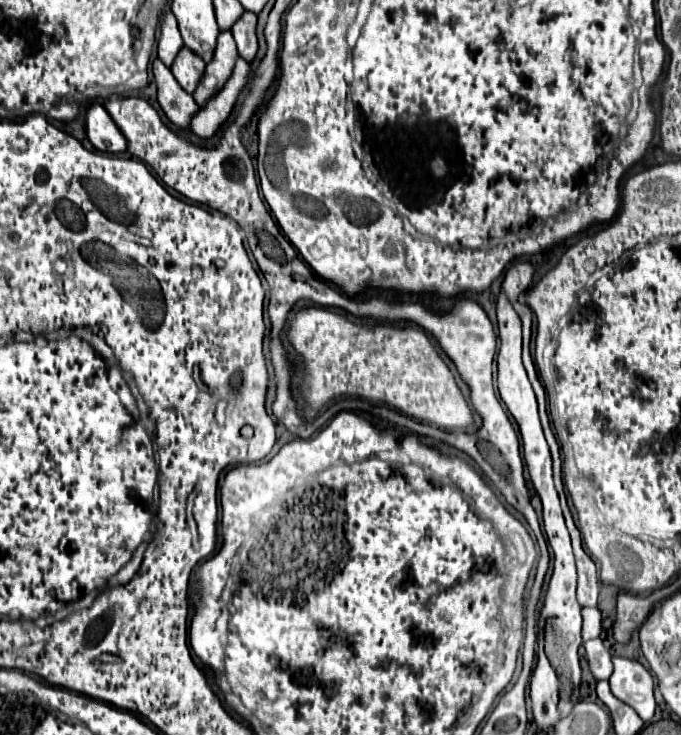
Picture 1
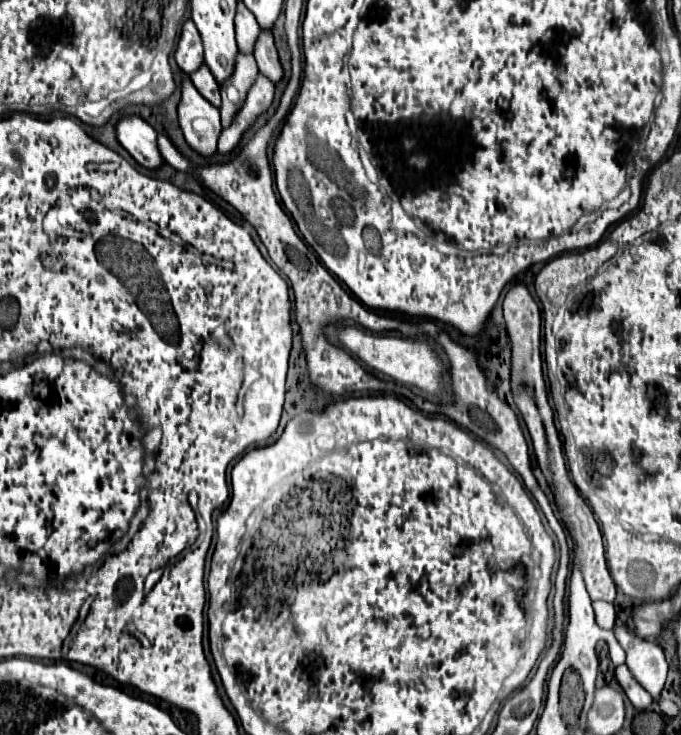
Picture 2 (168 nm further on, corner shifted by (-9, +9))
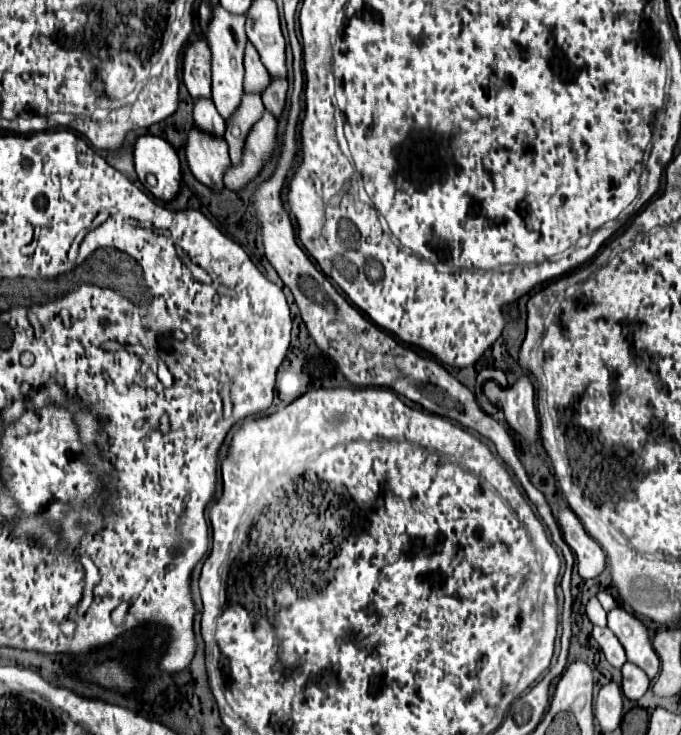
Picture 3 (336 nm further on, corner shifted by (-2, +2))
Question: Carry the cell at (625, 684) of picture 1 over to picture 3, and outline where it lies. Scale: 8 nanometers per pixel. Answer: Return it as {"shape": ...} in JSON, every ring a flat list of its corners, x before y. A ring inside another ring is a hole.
{"shape":[[614,607,608,611,608,627,626,649,628,661,642,667,646,675,654,679,660,669,660,661,652,647,648,627,634,613,628,613,624,607]]}

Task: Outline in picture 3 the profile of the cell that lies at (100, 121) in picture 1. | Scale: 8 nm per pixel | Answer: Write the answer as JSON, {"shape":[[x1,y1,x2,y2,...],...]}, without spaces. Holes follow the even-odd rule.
{"shape":[[142,135,134,145,134,163,140,183,160,201,172,201,182,187,182,165,176,149,162,137],[148,175,156,177,154,187,146,183]]}

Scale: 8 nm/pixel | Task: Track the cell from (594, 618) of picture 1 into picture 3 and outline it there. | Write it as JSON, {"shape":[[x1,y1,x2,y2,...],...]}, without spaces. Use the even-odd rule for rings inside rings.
{"shape":[[590,597,588,605,586,605,586,615,588,619,594,623,594,625,600,625,600,627,606,627,606,611,602,609,600,601,596,597]]}

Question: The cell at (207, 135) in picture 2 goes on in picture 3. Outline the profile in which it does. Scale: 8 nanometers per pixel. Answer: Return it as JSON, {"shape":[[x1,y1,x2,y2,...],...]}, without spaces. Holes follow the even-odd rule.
{"shape":[[192,129,186,143,186,159,194,177,206,187,220,193,224,189,224,173,230,169,228,145,224,139,204,137,200,131]]}

